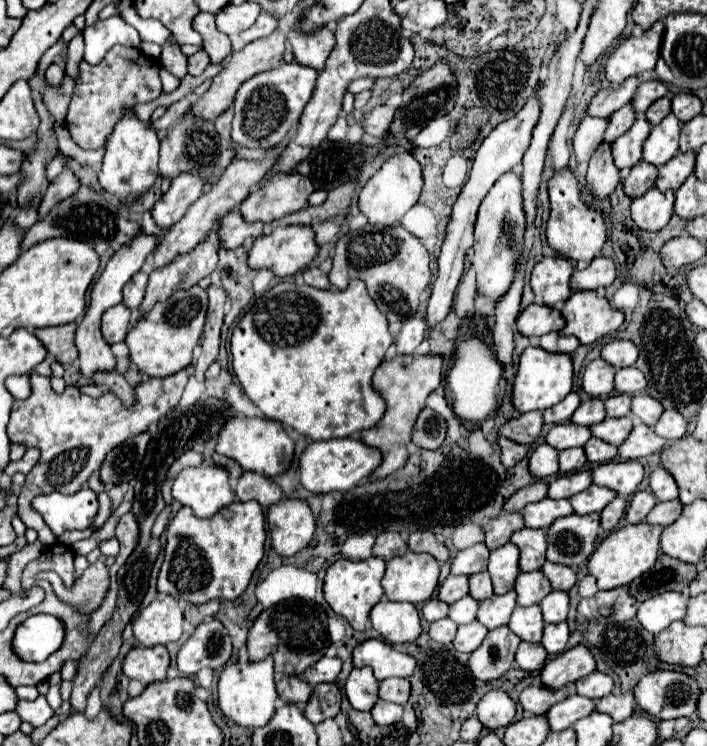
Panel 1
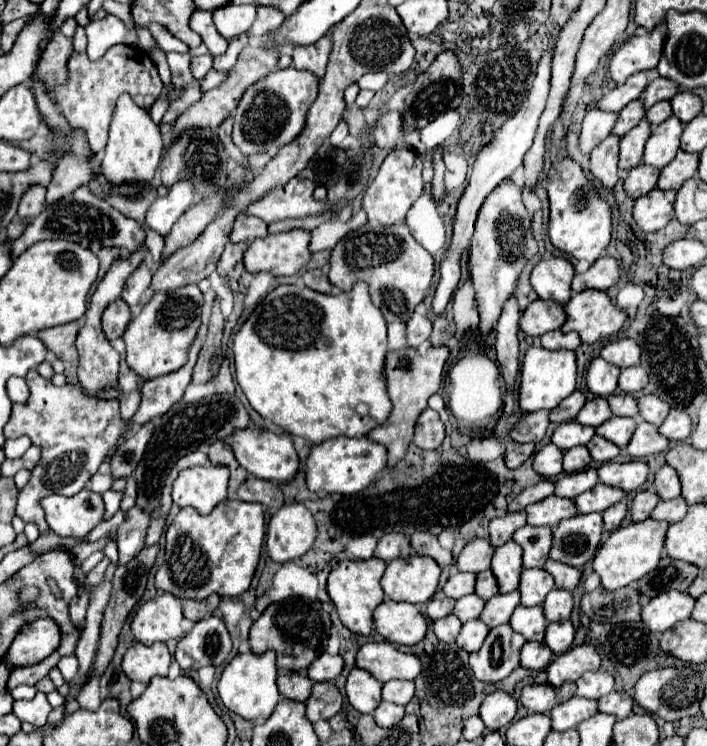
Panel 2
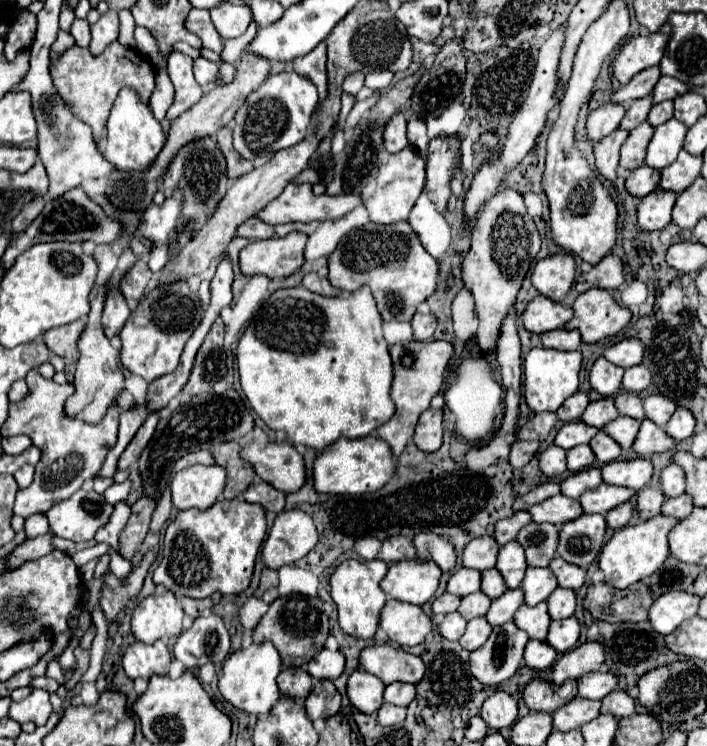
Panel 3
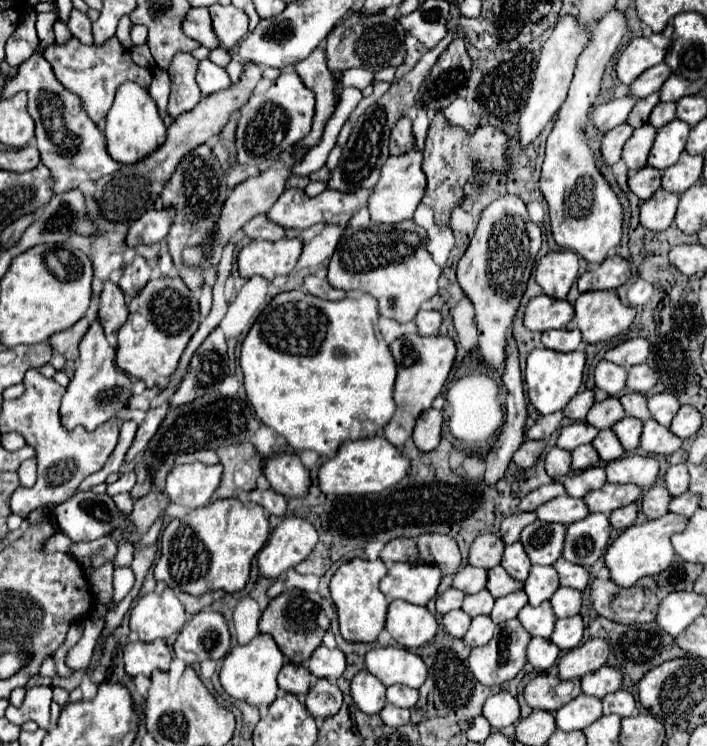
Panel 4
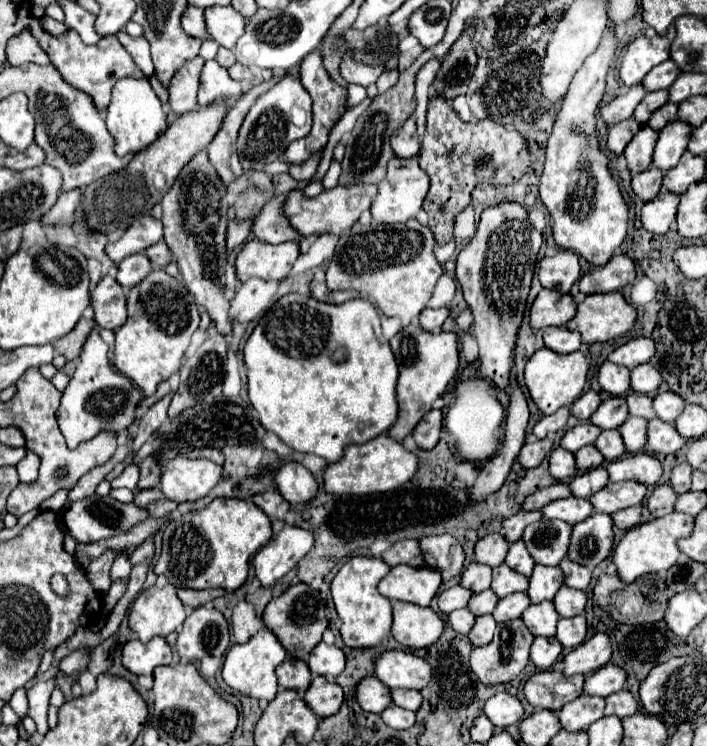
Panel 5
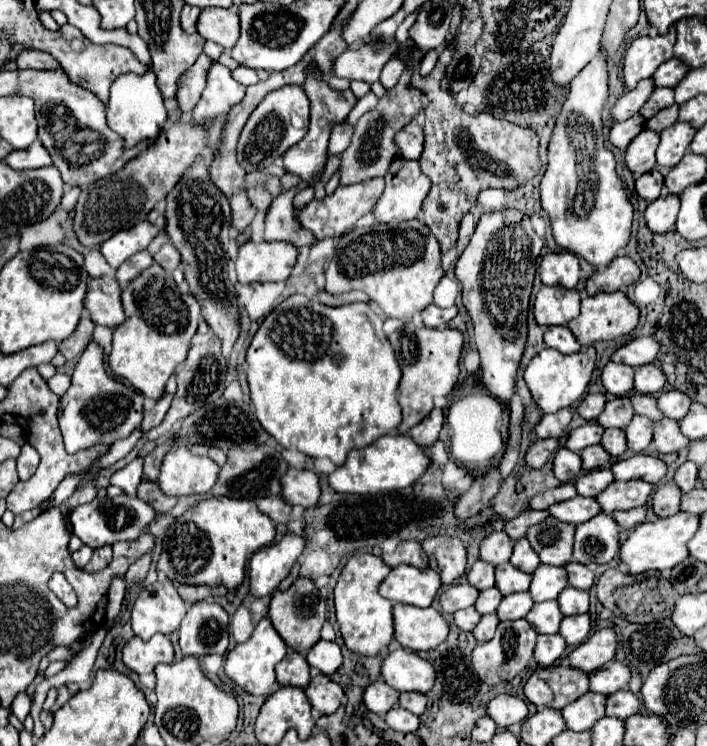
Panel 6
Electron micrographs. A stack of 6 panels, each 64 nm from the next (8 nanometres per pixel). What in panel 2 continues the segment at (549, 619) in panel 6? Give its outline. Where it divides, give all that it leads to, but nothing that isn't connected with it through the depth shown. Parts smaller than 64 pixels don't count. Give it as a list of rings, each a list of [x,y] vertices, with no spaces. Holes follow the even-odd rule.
[[[518,606],[510,618],[510,626],[514,628],[514,632],[522,634],[526,640],[536,640],[542,642],[544,640],[544,628],[548,626],[548,622],[544,620],[544,610],[542,606]]]

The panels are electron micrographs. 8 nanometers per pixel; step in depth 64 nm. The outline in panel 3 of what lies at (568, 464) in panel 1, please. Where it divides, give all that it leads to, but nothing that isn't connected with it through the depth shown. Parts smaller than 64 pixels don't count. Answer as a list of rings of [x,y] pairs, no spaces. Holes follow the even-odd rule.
[[[582,444],[582,446],[570,448],[570,450],[566,452],[566,460],[568,460],[568,466],[566,466],[566,468],[568,468],[570,472],[580,472],[580,470],[592,466],[594,460],[596,460],[596,456],[594,456],[594,452],[590,450],[588,444]]]

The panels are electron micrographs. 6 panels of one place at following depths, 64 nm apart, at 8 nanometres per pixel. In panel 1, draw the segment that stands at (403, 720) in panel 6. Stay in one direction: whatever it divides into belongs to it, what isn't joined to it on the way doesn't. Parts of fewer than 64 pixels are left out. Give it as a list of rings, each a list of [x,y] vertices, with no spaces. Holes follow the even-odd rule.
[[[378,700],[374,704],[374,708],[370,710],[374,722],[378,726],[390,726],[390,724],[396,724],[402,716],[402,706],[394,704],[394,702],[384,702],[384,700]]]

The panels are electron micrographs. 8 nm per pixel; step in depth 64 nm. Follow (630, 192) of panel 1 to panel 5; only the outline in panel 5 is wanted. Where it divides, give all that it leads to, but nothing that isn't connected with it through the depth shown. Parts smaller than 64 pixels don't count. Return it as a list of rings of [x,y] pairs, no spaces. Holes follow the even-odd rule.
[[[650,166],[648,170],[644,170],[632,178],[632,190],[644,202],[652,200],[652,196],[658,194],[660,186],[662,186],[662,172],[656,166]]]

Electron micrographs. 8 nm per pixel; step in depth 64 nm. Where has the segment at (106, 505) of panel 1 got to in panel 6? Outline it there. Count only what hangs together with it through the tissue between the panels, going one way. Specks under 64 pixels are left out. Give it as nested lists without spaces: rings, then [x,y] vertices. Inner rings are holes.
[[[136,458],[132,460],[126,468],[118,470],[112,478],[110,478],[110,484],[112,486],[118,486],[122,490],[126,490],[128,496],[136,496],[136,488],[140,484],[140,478],[142,478],[142,458]]]

